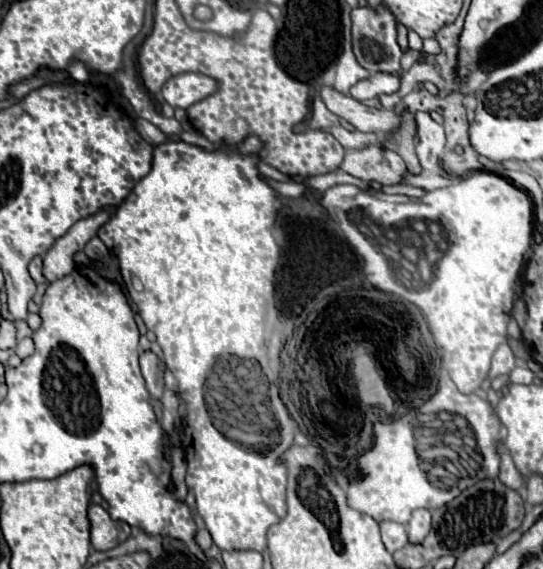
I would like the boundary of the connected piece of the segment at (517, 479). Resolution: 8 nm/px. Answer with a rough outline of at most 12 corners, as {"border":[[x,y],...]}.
{"border":[[503,445],[501,455],[501,479],[507,487],[519,489],[523,475],[519,475],[509,451]]}

